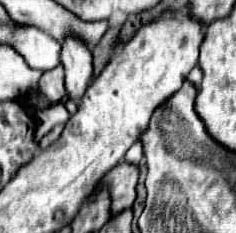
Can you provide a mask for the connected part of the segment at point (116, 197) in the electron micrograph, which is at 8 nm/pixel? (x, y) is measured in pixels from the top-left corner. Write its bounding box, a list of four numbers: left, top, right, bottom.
[99,163,137,217]

